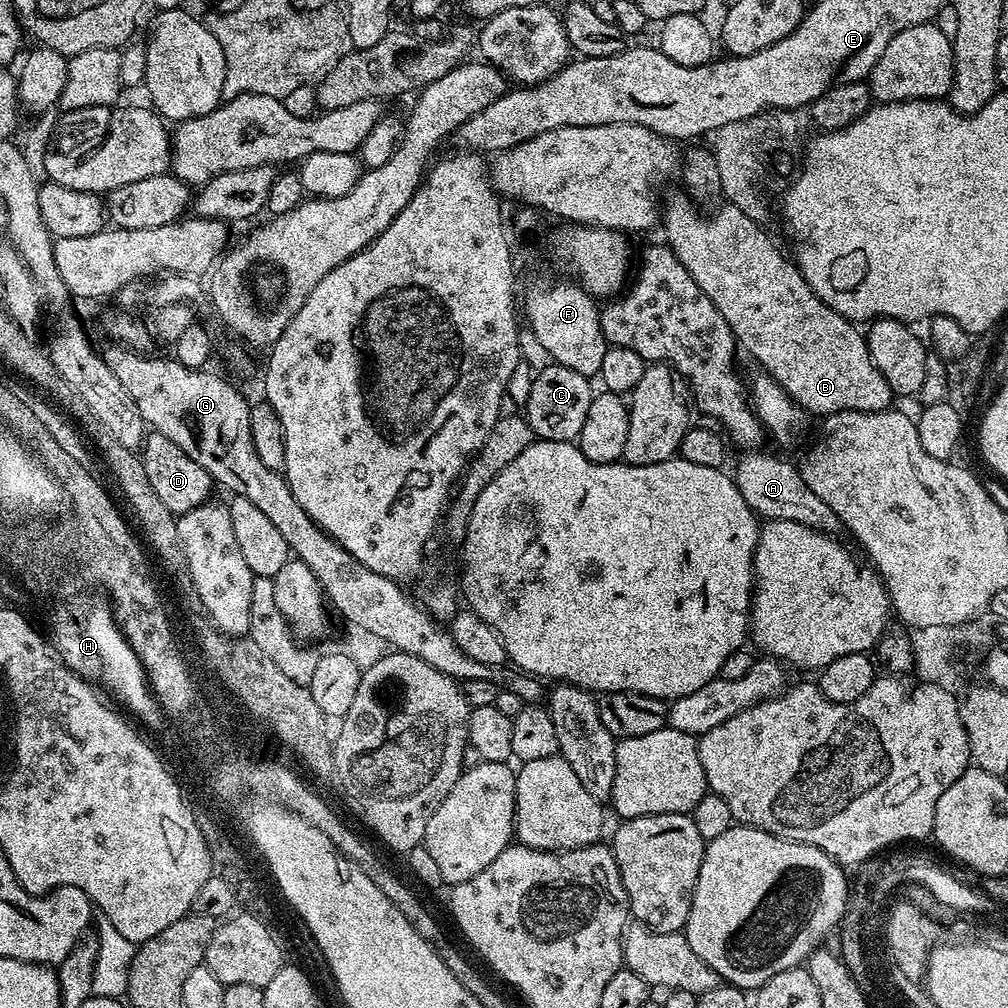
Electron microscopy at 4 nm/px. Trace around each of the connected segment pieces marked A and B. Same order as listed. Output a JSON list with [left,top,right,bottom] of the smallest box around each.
[[734,450,842,534],[662,191,894,418]]

